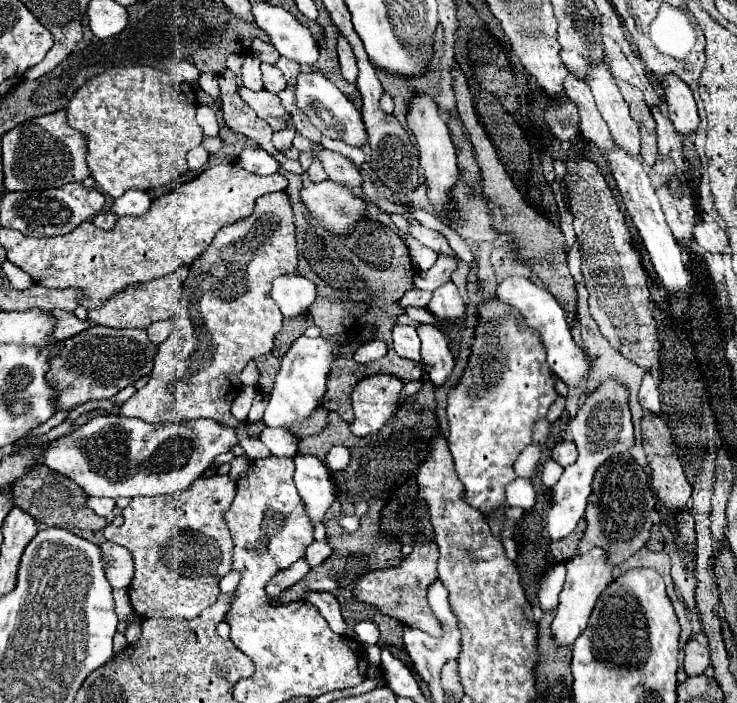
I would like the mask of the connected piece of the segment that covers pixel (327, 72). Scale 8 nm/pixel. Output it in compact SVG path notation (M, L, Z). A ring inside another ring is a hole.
M328 20L328 24L322 24L322 28L326 30L326 38L324 42L320 42L320 58L314 64L314 70L322 72L324 76L328 76L358 108L362 106L360 94L356 90L354 84L346 82L342 72L340 72L340 64L338 64L338 54L336 54L336 38L338 38L338 28L332 24L332 20Z

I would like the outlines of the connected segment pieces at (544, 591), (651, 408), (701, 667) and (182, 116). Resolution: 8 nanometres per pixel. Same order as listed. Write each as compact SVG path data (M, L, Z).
M552 564L546 576L542 578L540 592L538 592L544 612L552 610L558 604L558 594L562 590L562 584L564 584L564 564Z
M650 372L644 374L642 386L640 386L640 404L644 410L648 410L652 414L660 414L660 394L656 388L656 380Z
M692 638L684 644L684 670L688 676L698 676L698 674L704 674L706 666L710 664L710 652L708 652L708 646L698 640L698 638Z
M116 66L78 88L76 96L66 106L66 114L68 124L80 130L88 140L88 166L92 178L104 194L120 198L130 188L150 190L170 184L188 170L186 154L202 144L200 126L196 124L196 106L194 90L176 82L168 72L150 66Z

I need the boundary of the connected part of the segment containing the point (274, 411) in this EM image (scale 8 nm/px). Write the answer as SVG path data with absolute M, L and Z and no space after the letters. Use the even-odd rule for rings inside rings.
M302 335L293 342L282 360L282 368L276 376L270 395L270 404L262 418L266 426L286 426L286 424L302 422L304 418L310 416L310 412L322 402L330 364L336 358L338 348L340 348L338 342L326 340L322 336L308 338Z

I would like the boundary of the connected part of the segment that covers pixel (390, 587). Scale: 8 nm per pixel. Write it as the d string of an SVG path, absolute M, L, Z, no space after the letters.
M416 542L414 550L396 566L390 568L373 570L370 574L365 574L360 580L360 584L354 590L354 596L358 602L376 606L382 614L410 626L410 628L418 628L424 630L432 636L440 636L442 628L438 624L438 620L432 616L428 602L426 602L426 590L428 584L432 584L432 580L438 578L438 570L436 570L436 562L438 562L438 548L434 542Z

